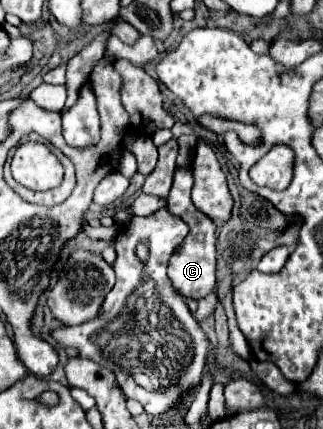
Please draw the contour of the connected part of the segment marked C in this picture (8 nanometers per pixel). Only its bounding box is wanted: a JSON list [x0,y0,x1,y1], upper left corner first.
[168,169,216,299]

